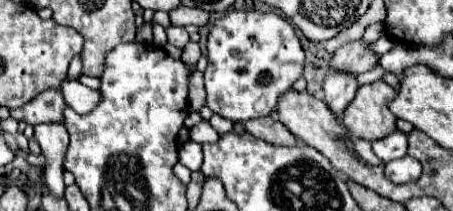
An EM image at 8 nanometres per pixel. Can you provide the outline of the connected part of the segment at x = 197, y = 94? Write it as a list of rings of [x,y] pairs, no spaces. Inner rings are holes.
[[[197,68],[193,80],[189,80],[189,110],[199,112],[205,104],[205,88],[203,88],[203,72]]]

